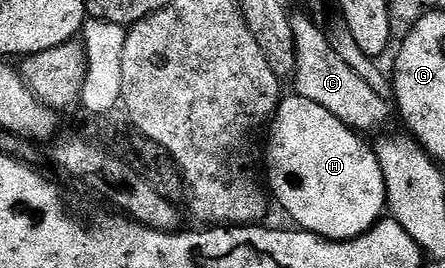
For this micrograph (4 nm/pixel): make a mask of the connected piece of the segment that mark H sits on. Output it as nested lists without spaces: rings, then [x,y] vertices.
[[[290,93],[290,96],[283,98],[281,102],[279,102],[278,109],[274,113],[274,118],[272,122],[269,124],[268,127],[268,135],[270,131],[270,144],[267,145],[266,151],[264,147],[264,179],[265,182],[268,184],[268,191],[271,196],[274,195],[276,198],[278,198],[278,203],[280,206],[283,207],[284,210],[287,211],[288,214],[291,215],[292,218],[295,219],[297,226],[301,228],[301,230],[304,231],[310,231],[314,235],[320,235],[322,236],[323,239],[333,239],[335,241],[349,241],[351,239],[357,239],[359,235],[362,235],[364,232],[369,231],[371,227],[374,226],[375,223],[378,222],[379,219],[383,218],[384,212],[387,210],[386,206],[386,186],[384,185],[384,173],[380,173],[380,161],[376,157],[376,153],[374,152],[373,146],[368,142],[367,144],[365,143],[363,136],[359,134],[359,132],[353,131],[351,127],[348,125],[344,125],[337,119],[336,117],[332,117],[332,113],[328,113],[328,109],[323,109],[321,105],[316,105],[316,101],[308,101],[304,97],[300,97],[297,93]]]

